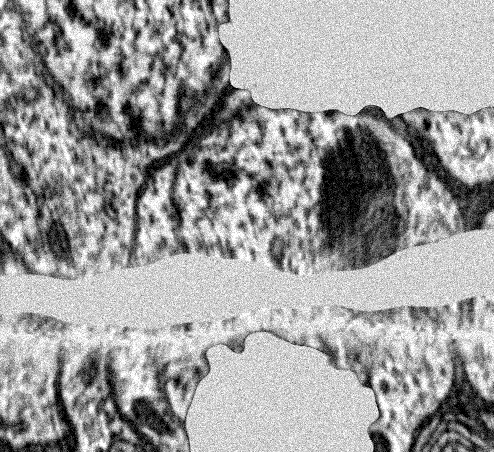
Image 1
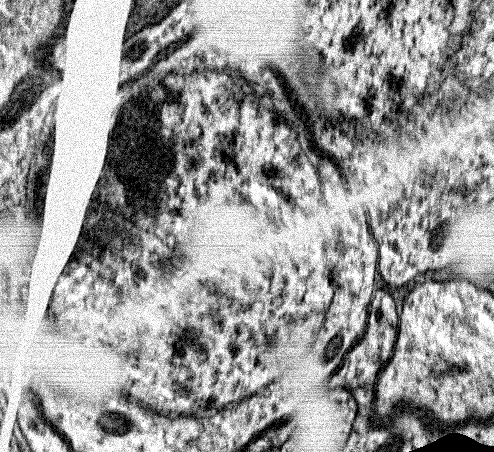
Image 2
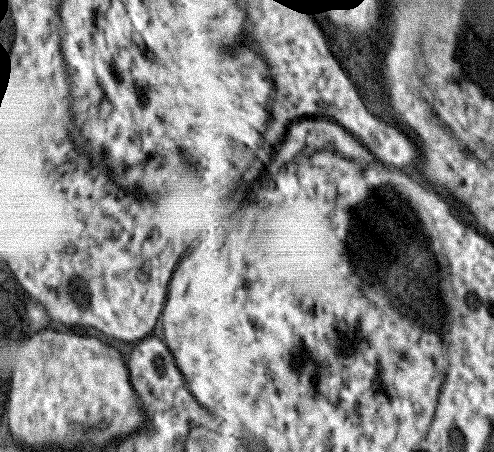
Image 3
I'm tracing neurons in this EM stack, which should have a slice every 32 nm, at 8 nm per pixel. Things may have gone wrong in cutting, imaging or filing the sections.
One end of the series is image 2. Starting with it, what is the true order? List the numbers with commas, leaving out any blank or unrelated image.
2, 1, 3

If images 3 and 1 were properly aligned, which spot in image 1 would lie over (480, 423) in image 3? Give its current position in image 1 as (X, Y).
(401, 431)

